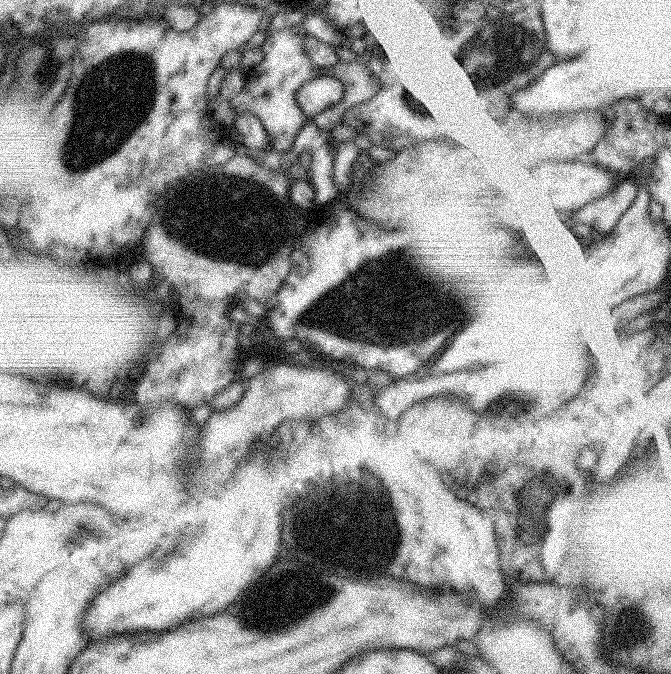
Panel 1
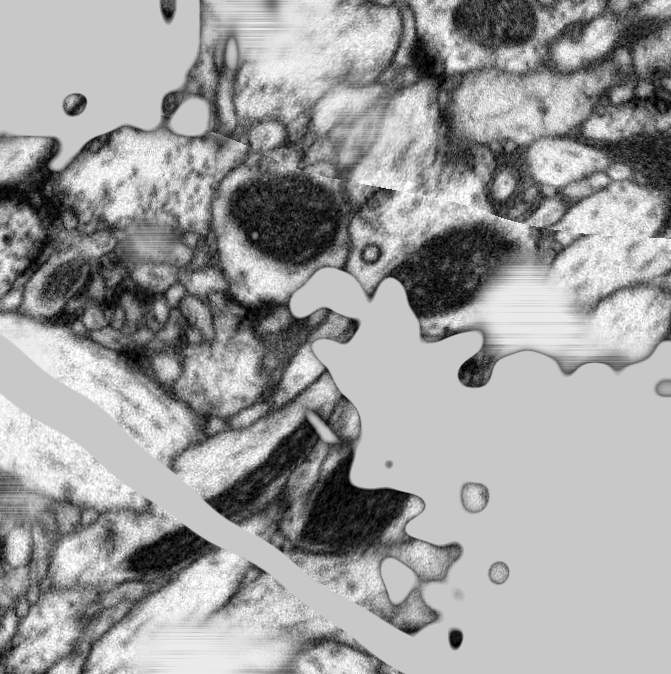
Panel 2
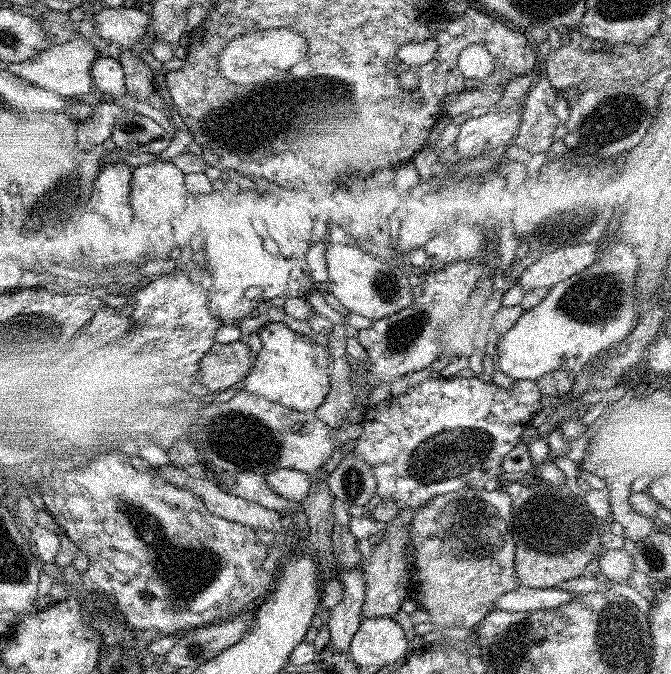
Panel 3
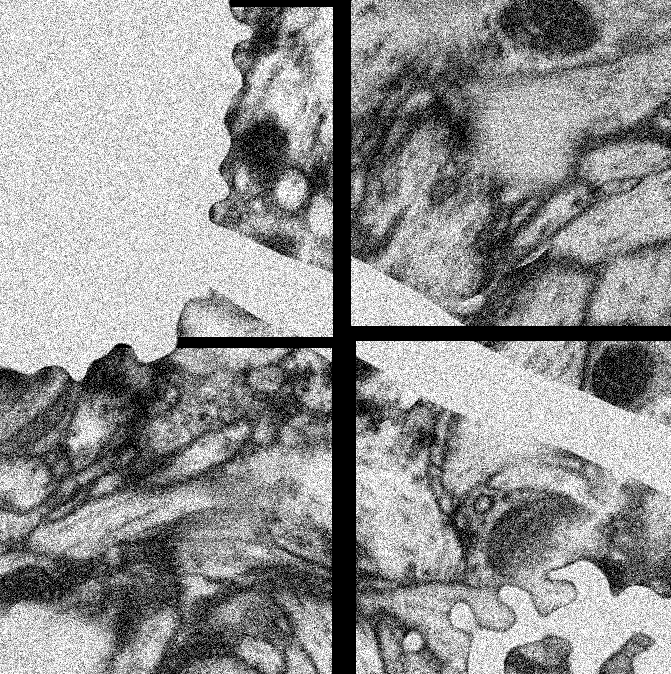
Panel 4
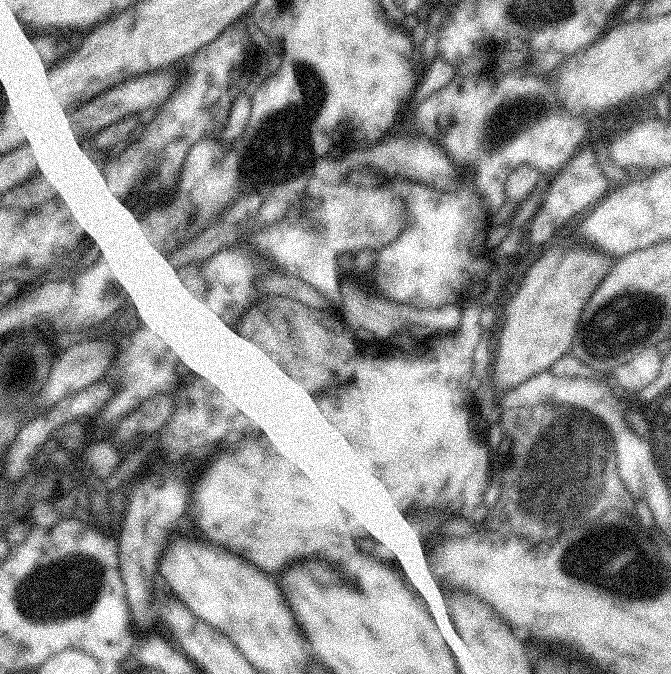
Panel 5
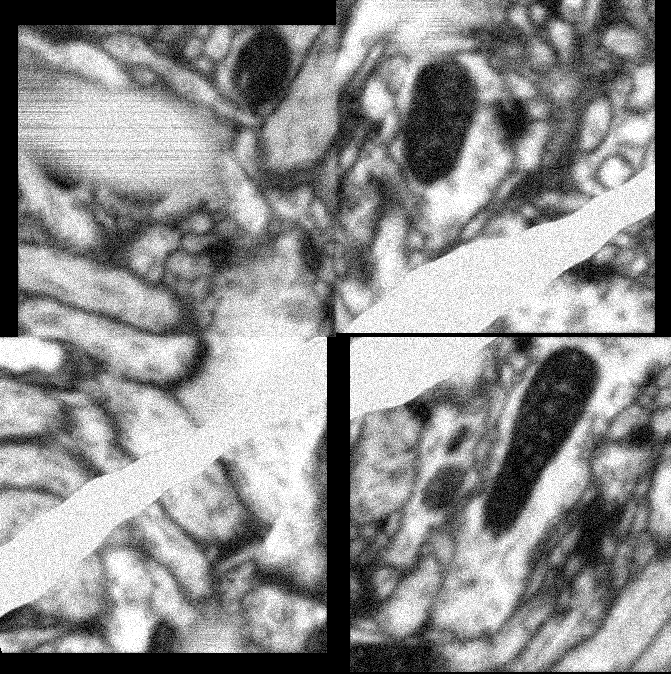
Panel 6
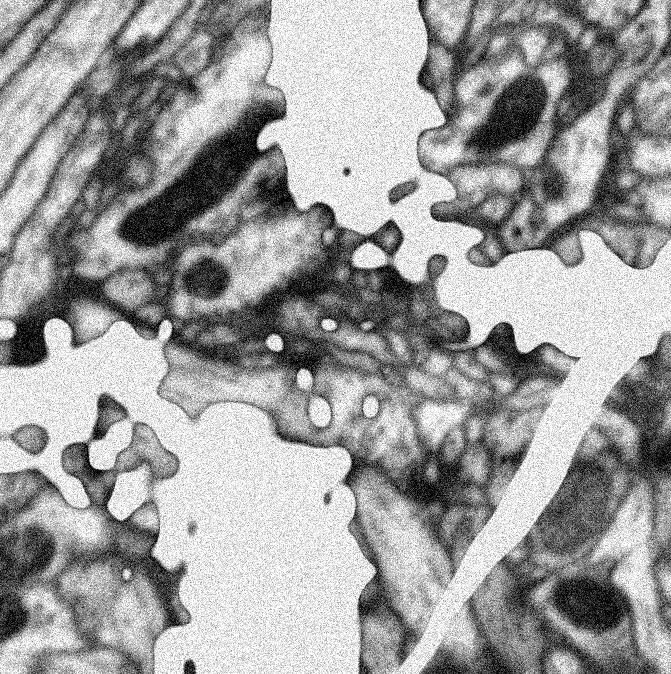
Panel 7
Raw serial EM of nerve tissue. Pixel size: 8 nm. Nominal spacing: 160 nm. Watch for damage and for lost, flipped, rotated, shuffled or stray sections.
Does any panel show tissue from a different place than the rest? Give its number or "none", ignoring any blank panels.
3

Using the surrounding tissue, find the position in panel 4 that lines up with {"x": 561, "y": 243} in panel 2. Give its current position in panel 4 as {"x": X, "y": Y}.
{"x": 516, "y": 252}

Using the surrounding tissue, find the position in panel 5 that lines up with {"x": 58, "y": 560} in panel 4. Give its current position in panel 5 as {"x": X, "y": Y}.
{"x": 102, "y": 546}

